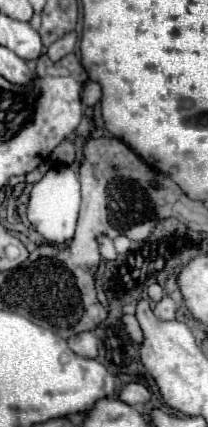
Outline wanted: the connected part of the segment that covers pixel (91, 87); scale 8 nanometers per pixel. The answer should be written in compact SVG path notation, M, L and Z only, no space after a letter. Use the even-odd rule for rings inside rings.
M88 80L88 82L84 84L84 88L82 88L82 102L84 102L86 106L94 106L100 98L102 98L102 88L100 88L100 84L94 82L94 80Z

